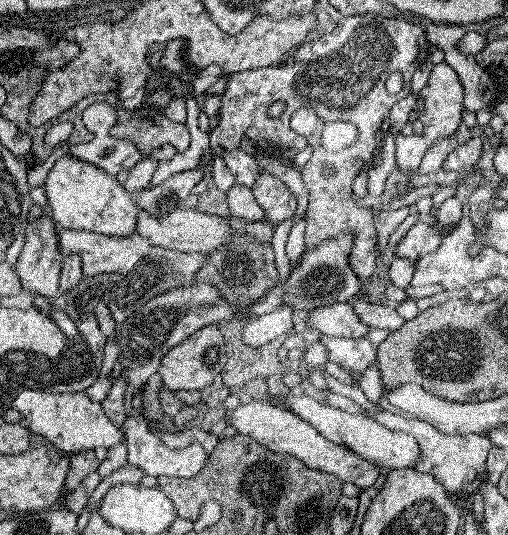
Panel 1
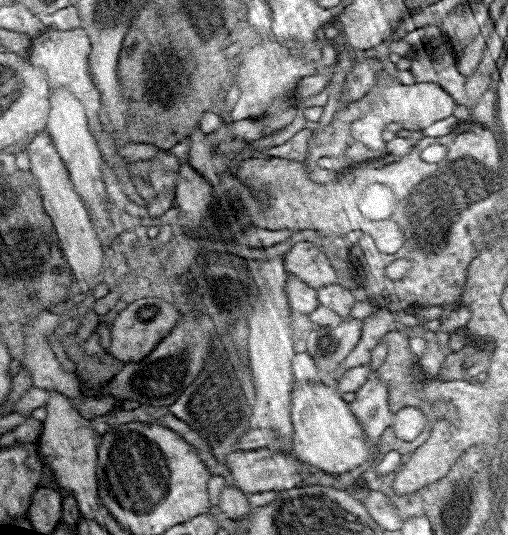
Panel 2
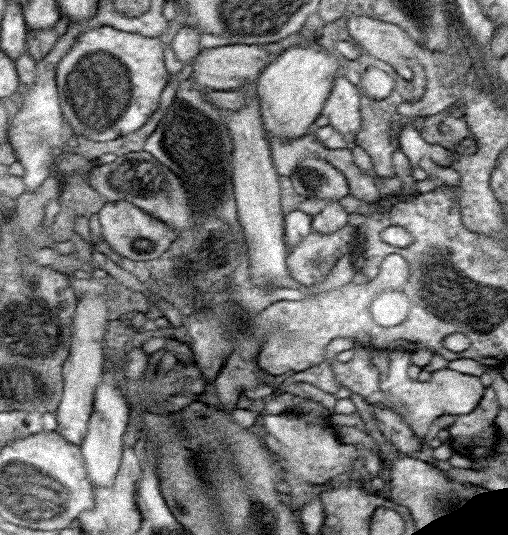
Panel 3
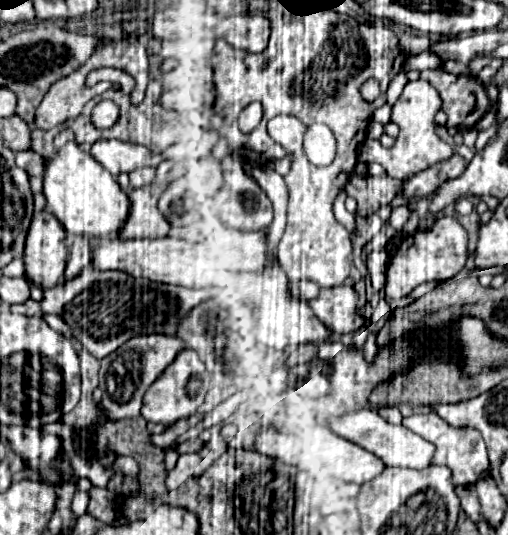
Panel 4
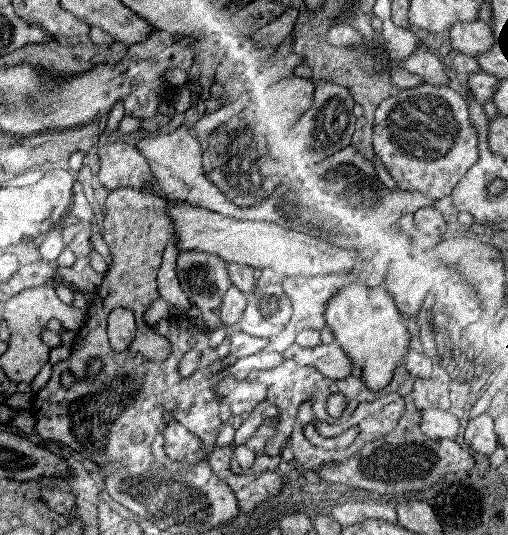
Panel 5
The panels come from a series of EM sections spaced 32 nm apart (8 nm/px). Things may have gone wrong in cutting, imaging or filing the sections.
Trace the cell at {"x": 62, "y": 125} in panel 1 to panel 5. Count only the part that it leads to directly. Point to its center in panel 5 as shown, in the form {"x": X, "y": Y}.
{"x": 370, "y": 327}

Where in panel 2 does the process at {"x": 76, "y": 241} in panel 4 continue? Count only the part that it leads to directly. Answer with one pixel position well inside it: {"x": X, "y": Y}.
{"x": 253, "y": 438}

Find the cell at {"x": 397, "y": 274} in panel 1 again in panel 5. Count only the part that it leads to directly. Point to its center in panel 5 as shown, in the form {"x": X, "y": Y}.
{"x": 78, "y": 207}

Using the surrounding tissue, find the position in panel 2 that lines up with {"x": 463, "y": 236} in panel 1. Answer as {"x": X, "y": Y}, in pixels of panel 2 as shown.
{"x": 286, "y": 73}

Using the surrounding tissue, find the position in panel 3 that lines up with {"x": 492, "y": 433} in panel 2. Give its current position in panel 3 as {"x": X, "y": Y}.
{"x": 453, "y": 57}

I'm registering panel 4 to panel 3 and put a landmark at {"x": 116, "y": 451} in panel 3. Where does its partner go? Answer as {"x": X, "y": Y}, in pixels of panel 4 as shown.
{"x": 400, "y": 432}

